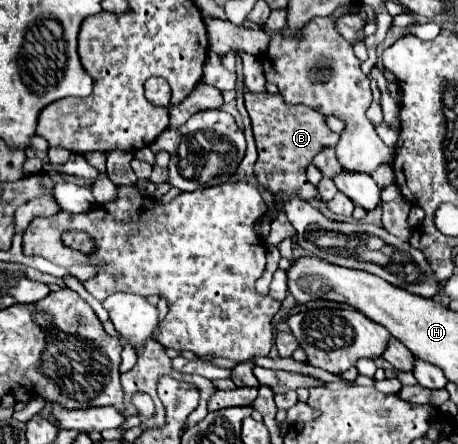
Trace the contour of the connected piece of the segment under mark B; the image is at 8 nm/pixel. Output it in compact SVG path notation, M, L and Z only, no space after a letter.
M247 87L245 107L251 117L253 135L259 151L259 159L255 163L257 181L275 197L315 199L317 189L307 181L307 167L323 147L335 147L339 143L339 135L327 127L325 115L309 109L307 105L287 105L279 93L253 93Z

